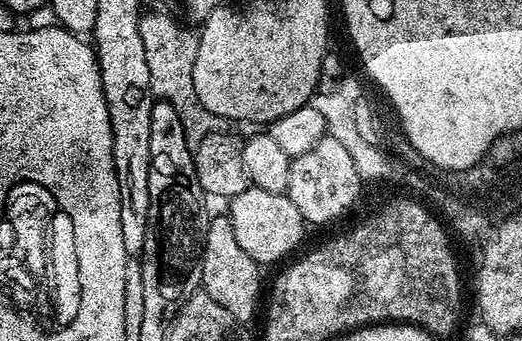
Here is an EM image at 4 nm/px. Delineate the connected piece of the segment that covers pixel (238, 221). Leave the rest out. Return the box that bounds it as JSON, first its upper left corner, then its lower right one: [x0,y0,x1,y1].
[228,185,308,264]

